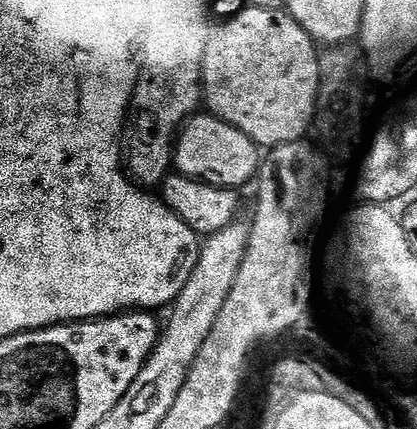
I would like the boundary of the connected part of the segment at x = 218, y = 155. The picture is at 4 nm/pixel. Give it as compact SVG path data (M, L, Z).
M208 114L190 116L177 133L172 150L171 164L176 175L207 184L212 188L241 190L244 184L254 183L259 167L258 145L239 130Z

